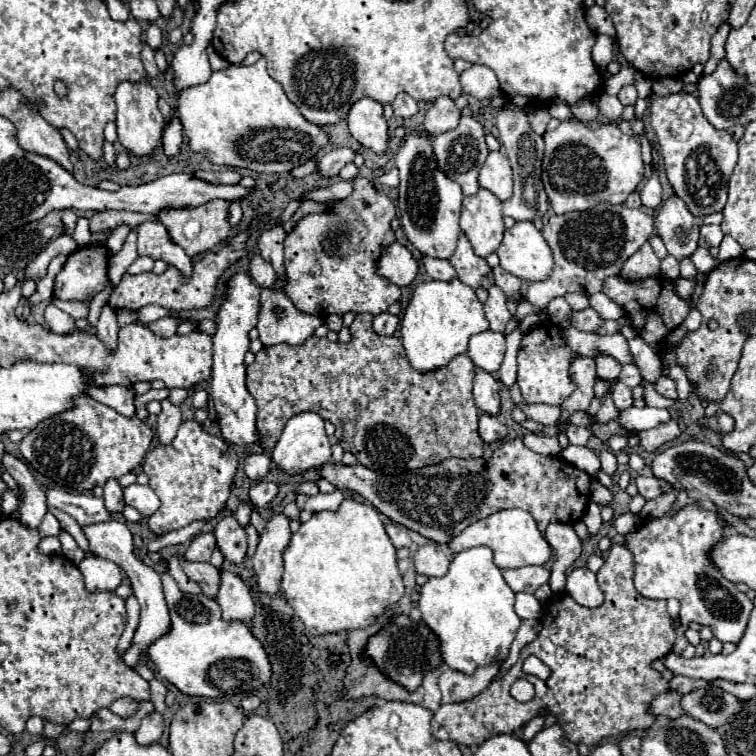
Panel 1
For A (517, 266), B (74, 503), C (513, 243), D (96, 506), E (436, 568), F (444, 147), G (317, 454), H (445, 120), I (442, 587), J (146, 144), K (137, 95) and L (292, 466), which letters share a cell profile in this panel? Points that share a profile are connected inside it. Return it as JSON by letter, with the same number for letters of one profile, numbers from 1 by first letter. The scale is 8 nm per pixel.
{"A":1,"B":2,"C":1,"D":2,"E":3,"F":4,"G":5,"H":6,"I":7,"J":8,"K":8,"L":5}

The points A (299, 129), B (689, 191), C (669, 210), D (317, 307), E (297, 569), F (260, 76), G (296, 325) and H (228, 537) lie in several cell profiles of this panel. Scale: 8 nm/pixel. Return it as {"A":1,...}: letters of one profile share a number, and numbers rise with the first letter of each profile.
{"A":1,"B":2,"C":3,"D":4,"E":5,"F":1,"G":6,"H":7}

